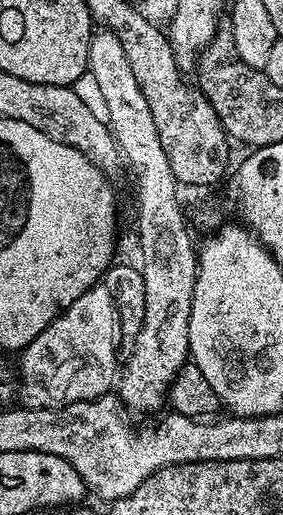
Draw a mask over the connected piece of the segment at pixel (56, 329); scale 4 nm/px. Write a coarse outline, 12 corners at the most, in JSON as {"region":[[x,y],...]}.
{"region":[[101,282],[19,353],[30,408],[109,395],[118,325]]}

